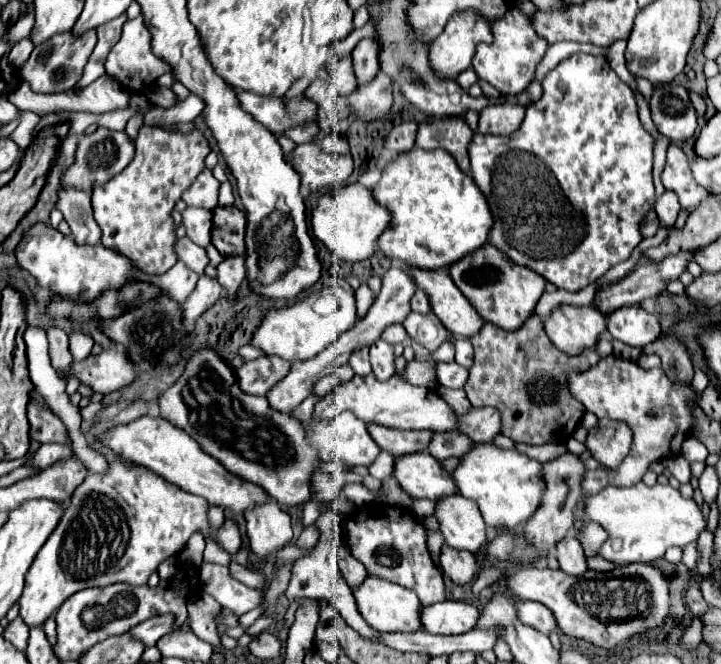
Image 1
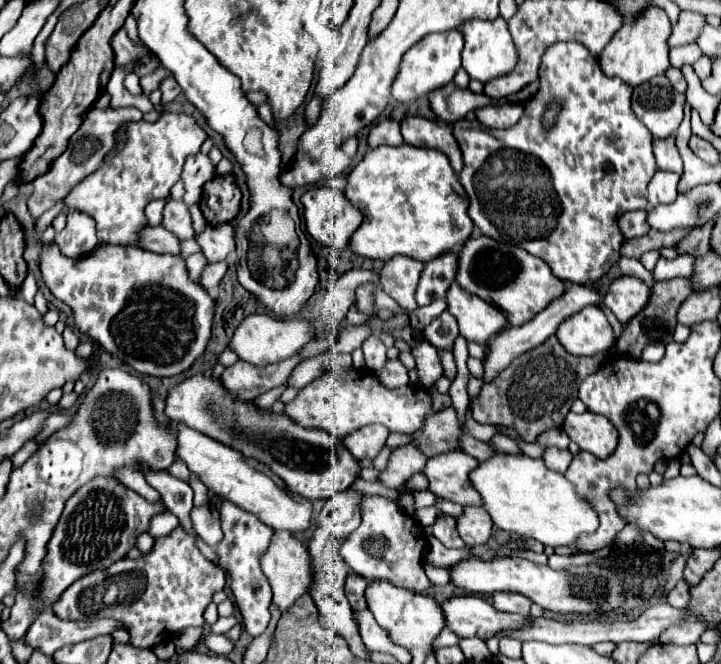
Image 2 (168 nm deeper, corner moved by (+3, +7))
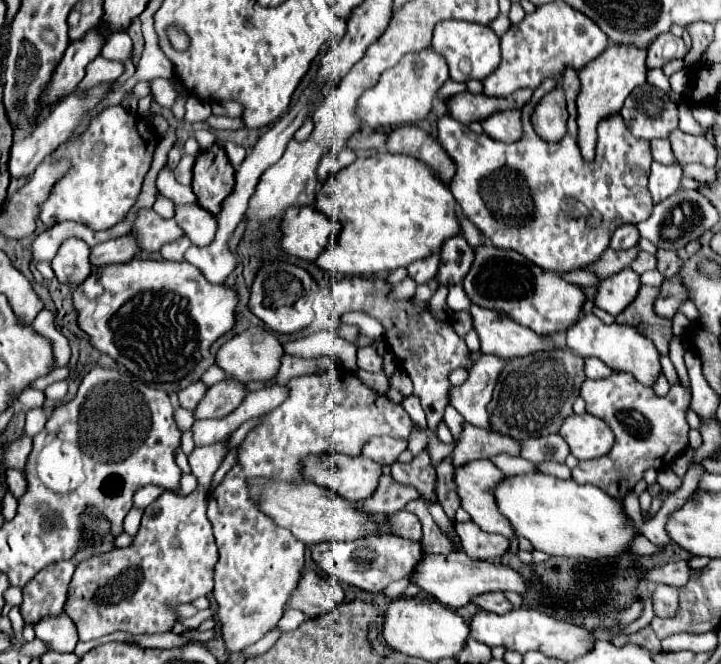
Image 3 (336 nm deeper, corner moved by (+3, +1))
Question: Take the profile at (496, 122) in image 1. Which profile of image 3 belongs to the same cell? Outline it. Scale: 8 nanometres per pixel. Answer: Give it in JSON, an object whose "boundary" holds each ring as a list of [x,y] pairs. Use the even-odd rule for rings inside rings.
{"boundary":[[[512,109],[512,111],[498,111],[496,115],[490,115],[488,119],[482,121],[484,131],[496,139],[496,141],[504,141],[504,143],[512,143],[518,141],[522,135],[522,127],[520,127],[520,109]]]}

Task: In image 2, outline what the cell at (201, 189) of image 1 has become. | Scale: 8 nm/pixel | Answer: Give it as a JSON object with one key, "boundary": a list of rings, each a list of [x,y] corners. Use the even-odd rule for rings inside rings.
{"boundary":[[[196,153],[190,155],[182,167],[182,181],[184,181],[184,203],[198,203],[202,197],[202,185],[204,181],[208,181],[208,177],[212,177],[214,173],[214,165],[210,163],[208,155]]]}

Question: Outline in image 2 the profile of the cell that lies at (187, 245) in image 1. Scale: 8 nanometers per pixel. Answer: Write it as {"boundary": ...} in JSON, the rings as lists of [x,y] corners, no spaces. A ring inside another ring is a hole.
{"boundary":[[[142,227],[138,231],[138,241],[136,247],[152,251],[152,253],[170,253],[170,255],[180,255],[180,241],[172,237],[164,227]]]}

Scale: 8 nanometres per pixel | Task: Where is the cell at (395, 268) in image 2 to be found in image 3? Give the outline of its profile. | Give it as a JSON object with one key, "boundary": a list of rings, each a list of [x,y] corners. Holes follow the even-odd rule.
{"boundary":[[[432,255],[428,259],[420,259],[416,263],[410,263],[406,269],[408,269],[408,277],[416,281],[416,285],[422,285],[422,283],[428,283],[430,279],[434,279],[436,271],[438,271],[438,263],[440,263],[440,257],[438,255]]]}

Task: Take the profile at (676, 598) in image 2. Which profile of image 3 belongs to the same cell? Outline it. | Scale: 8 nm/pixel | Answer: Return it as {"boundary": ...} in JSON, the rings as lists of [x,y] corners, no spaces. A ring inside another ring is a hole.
{"boundary":[[[658,585],[656,591],[652,593],[652,599],[654,599],[654,611],[658,617],[676,615],[676,607],[678,607],[678,589],[676,587]]]}

